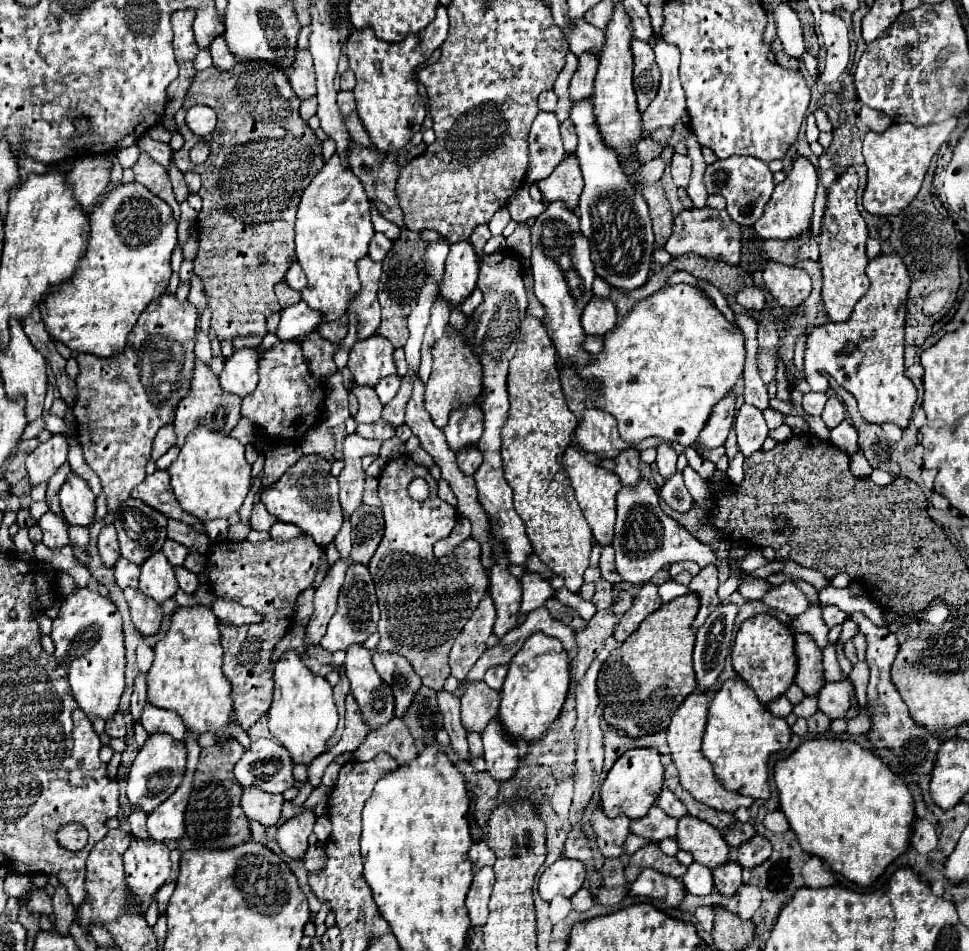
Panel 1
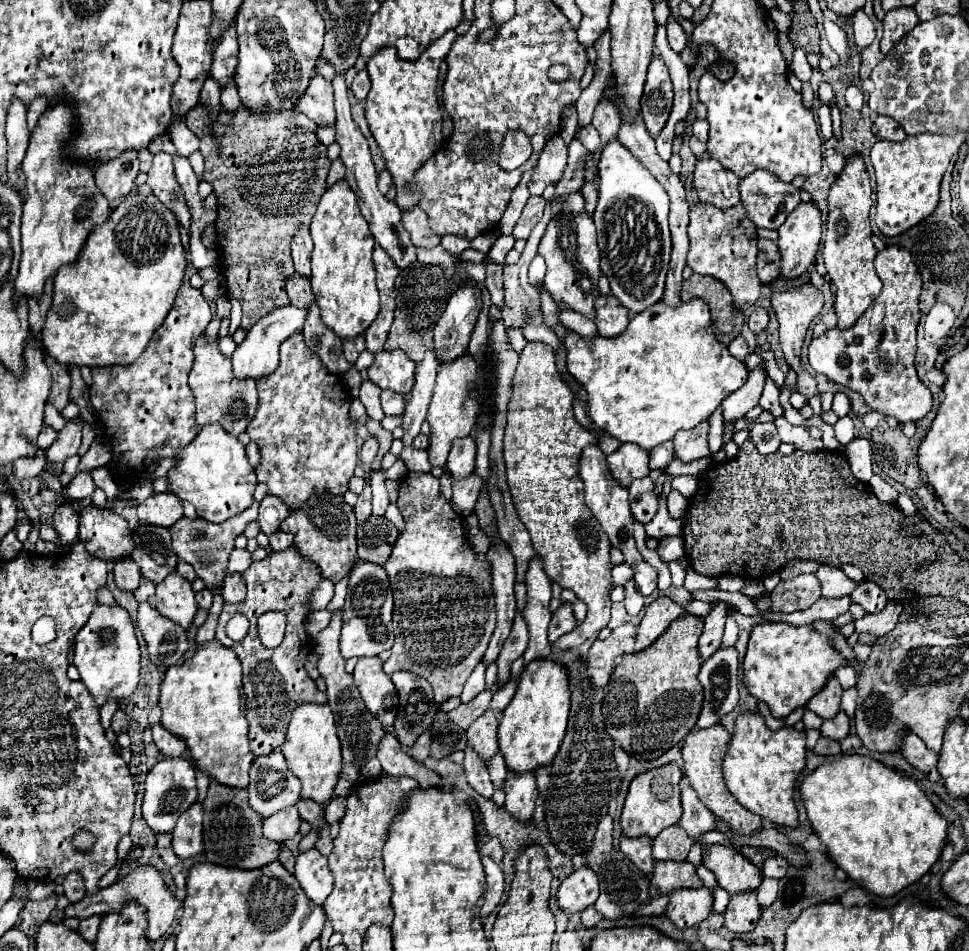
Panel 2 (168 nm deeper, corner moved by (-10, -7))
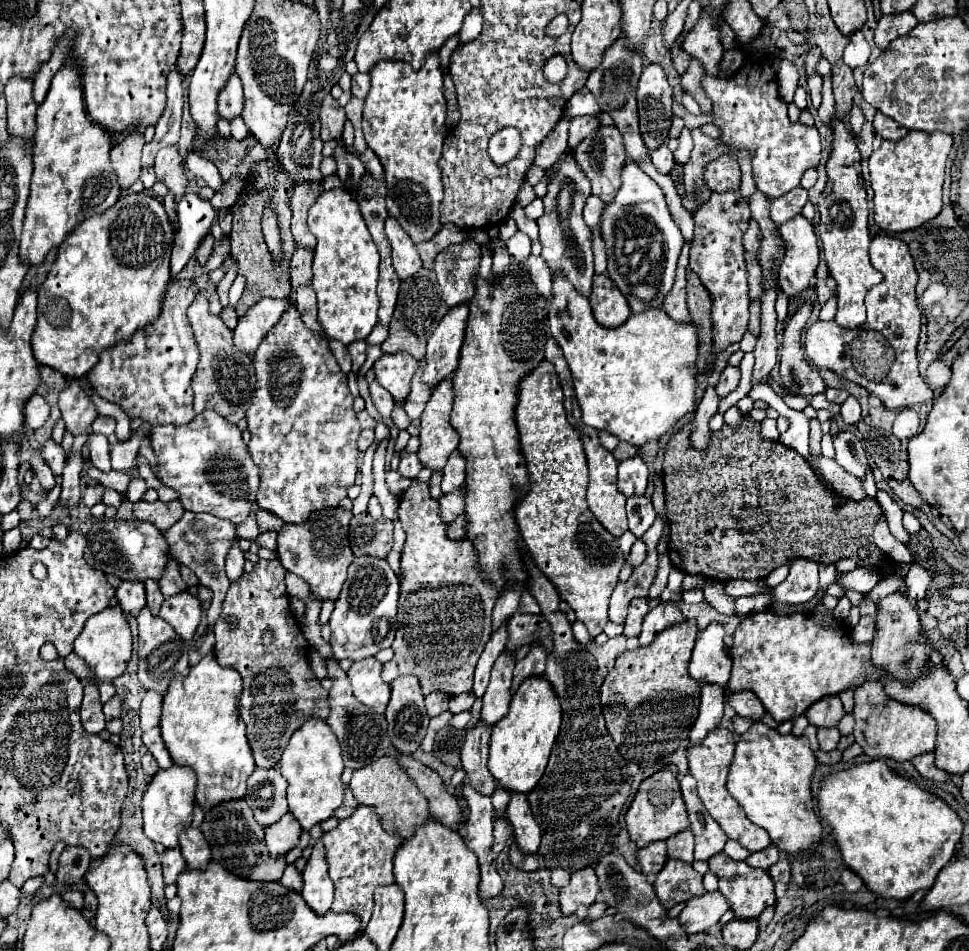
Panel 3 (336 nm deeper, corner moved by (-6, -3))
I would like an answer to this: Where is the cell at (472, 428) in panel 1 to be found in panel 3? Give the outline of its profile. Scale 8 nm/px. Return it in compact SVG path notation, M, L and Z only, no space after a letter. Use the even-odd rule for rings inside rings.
M455 450L443 470L443 480L441 480L441 490L443 494L449 494L453 490L457 490L465 480L465 460L459 456L459 452Z

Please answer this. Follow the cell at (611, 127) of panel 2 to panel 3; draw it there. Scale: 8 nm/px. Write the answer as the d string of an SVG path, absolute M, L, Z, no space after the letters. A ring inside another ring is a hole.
M601 126L598 130L577 145L573 150L573 156L583 168L585 176L591 180L593 194L599 196L605 204L611 204L617 190L621 188L621 168L627 164L627 152L625 152L625 146L623 146L623 140L617 128Z

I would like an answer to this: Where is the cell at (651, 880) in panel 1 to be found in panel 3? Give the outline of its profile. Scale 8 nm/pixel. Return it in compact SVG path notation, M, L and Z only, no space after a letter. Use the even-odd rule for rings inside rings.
M707 892L705 896L687 902L685 910L679 916L679 922L687 934L707 932L721 920L721 916L729 908L731 908L729 902L719 892Z

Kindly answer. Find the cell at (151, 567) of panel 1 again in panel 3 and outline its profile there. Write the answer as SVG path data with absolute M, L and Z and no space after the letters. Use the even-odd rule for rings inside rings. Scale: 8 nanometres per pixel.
M179 592L179 596L165 598L159 616L171 624L171 628L185 640L193 640L199 620L201 620L201 604L189 592Z

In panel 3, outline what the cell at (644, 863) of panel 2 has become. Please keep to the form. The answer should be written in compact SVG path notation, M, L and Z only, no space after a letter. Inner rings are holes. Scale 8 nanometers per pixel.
M655 842L655 844L649 844L647 848L641 848L637 852L637 858L641 860L641 866L643 866L643 874L659 874L669 858L667 854L667 844L665 842Z

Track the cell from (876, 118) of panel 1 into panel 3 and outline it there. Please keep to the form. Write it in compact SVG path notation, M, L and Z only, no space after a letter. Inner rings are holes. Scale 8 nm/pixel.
M881 112L875 114L873 128L875 128L875 132L877 132L881 138L885 138L885 140L901 140L901 138L905 138L907 132L909 132L907 128L903 128L901 124L897 124L895 120L887 118L887 116L881 114Z

